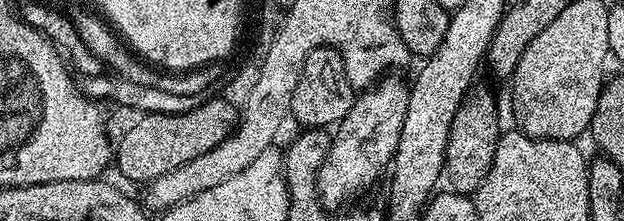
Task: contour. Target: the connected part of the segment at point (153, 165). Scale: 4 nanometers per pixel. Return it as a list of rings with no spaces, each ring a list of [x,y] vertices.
[[[223,97],[205,98],[189,112],[170,113],[169,115],[143,114],[134,129],[121,134],[120,144],[114,147],[114,167],[121,171],[132,183],[147,185],[162,173],[178,169],[194,157],[202,157],[232,134],[238,122],[237,108]]]

